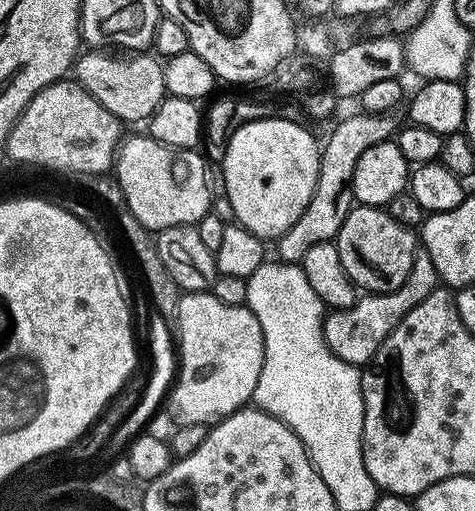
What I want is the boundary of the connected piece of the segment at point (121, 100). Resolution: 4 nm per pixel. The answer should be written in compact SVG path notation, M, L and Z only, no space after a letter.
M131 52L126 55L128 58L114 58L109 53L80 53L73 67L74 80L87 89L89 96L96 98L109 113L119 118L121 123L146 123L155 115L163 99L168 97L163 75L164 63L151 52Z

